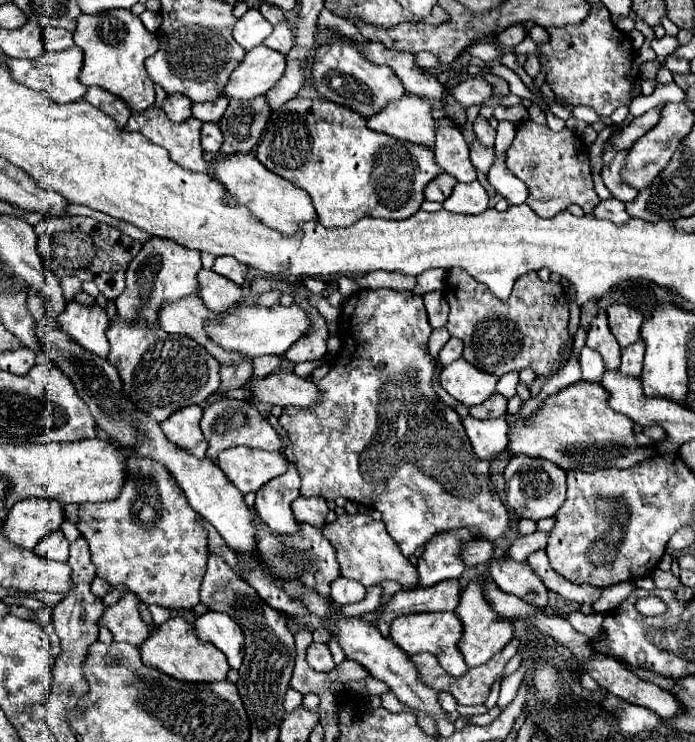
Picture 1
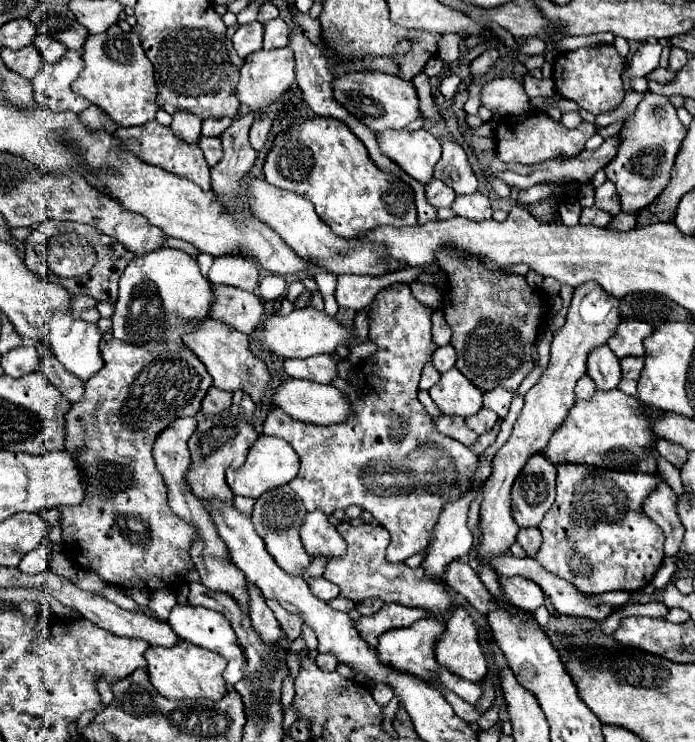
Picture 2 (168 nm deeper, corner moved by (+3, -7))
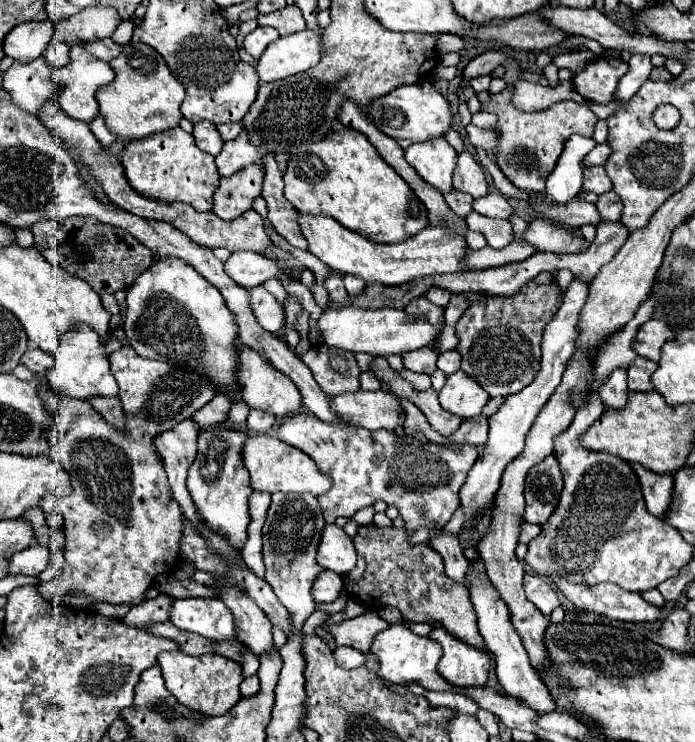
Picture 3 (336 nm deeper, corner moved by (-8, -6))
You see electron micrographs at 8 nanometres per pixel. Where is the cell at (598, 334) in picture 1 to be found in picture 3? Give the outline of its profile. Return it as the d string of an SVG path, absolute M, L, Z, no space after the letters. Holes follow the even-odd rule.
M613 371L599 389L599 397L607 409L623 409L627 403L627 371Z

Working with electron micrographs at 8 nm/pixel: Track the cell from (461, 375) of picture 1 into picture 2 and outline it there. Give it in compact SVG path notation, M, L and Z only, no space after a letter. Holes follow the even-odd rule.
M456 368L442 374L440 382L430 390L432 400L444 414L452 416L472 416L482 408L484 392L472 386L466 376L462 376Z

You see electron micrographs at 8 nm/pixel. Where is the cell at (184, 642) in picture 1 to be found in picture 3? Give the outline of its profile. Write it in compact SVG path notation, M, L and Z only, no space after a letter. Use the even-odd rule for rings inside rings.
M165 651L159 655L159 667L163 671L165 687L177 699L177 703L185 705L187 709L203 717L223 715L241 699L241 691L239 691L239 685L243 681L241 665L227 657L221 655L191 657L185 655L183 651Z

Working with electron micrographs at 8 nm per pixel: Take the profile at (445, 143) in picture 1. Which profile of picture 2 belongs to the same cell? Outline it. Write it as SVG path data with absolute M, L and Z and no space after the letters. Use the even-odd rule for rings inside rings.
M440 138L442 144L442 156L434 168L434 178L442 180L446 186L454 188L456 194L472 194L478 188L478 180L470 168L470 162L466 158L464 148L450 140Z

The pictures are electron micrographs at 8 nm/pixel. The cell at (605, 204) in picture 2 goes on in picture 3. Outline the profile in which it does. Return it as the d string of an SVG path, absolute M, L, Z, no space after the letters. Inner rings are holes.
M613 191L599 195L597 201L595 201L595 207L597 207L599 217L601 217L603 221L619 221L621 209L623 209L621 203L619 203L619 197L617 197Z

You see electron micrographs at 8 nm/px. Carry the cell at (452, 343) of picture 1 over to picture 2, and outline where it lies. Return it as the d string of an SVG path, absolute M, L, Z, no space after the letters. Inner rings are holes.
M448 344L448 346L438 348L438 350L434 352L432 360L434 360L434 366L436 366L438 372L446 372L446 370L454 368L454 364L456 364L456 352L454 352L454 348Z

